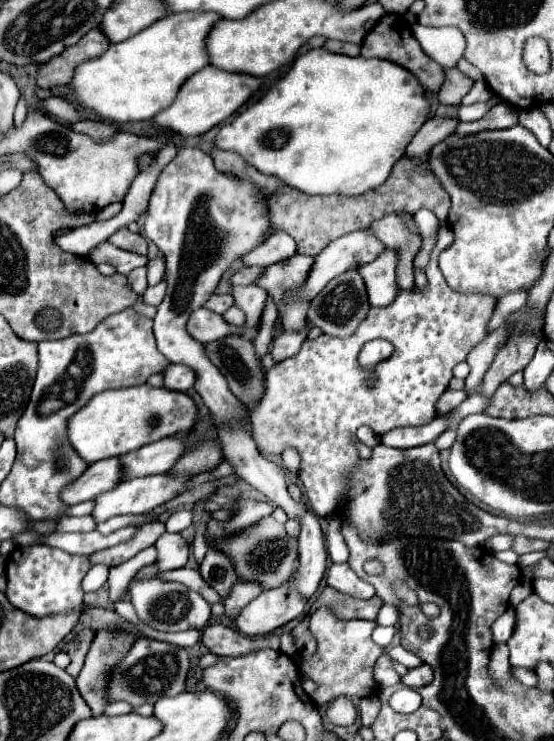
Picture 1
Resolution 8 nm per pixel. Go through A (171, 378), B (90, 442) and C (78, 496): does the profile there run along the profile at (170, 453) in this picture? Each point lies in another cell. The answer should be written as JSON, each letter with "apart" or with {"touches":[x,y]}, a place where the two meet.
{"A":"apart","B":{"touches":[145,445]},"C":{"touches":[120,468]}}

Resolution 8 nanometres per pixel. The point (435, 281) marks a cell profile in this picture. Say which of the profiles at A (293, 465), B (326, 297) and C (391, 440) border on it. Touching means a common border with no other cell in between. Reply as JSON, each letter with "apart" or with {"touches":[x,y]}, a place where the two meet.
{"A":{"touches":[300,457]},"B":{"touches":[354,332]},"C":{"touches":[408,426]}}

